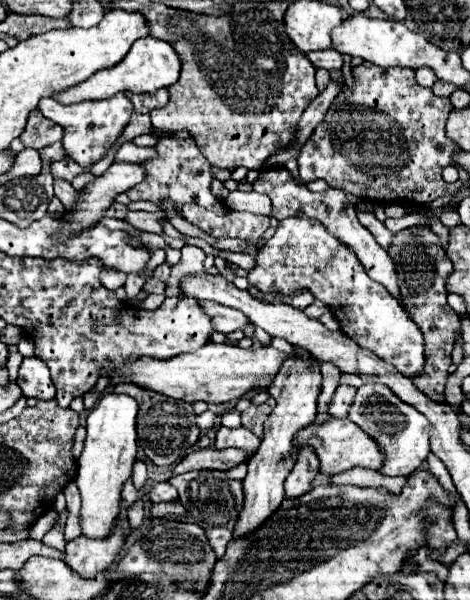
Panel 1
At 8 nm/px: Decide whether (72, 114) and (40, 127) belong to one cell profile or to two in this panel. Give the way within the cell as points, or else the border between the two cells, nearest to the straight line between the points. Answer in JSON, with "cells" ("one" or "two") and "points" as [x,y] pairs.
{"cells":"two","points":[[37,109],[40,109],[46,118],[62,127],[62,141]]}

